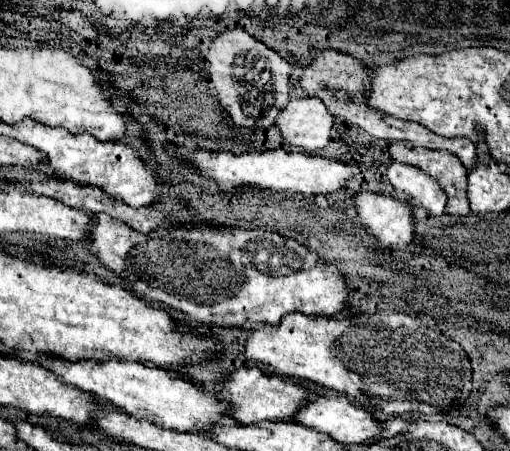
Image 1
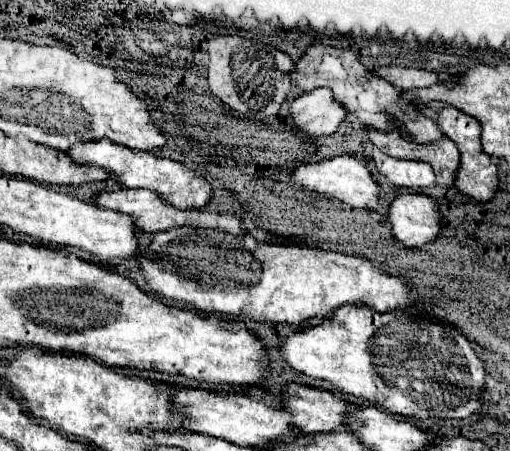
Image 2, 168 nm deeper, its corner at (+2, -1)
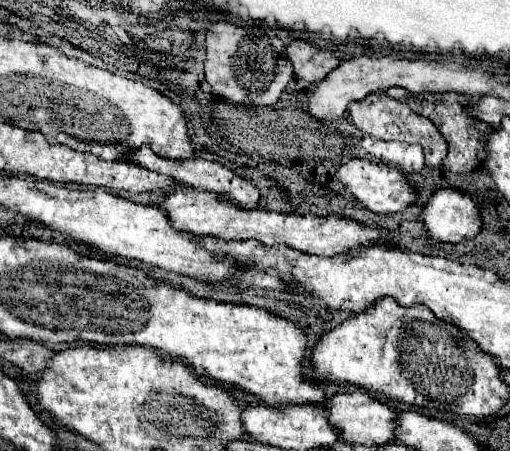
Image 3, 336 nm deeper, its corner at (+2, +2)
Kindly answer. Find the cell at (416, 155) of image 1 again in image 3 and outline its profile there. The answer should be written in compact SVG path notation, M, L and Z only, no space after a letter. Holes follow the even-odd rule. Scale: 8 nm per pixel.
M369 93L363 101L353 103L349 107L349 113L351 113L355 127L361 129L363 133L369 133L369 135L375 135L381 139L401 139L407 143L419 143L423 147L427 167L441 165L445 151L447 151L447 143L445 143L443 135L437 131L437 127L429 119L409 111L409 107L405 107L405 103L399 103L397 99L385 97L385 93Z

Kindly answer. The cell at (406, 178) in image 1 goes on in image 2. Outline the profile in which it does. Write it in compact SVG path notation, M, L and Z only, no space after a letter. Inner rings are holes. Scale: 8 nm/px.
M373 148L373 160L377 170L395 186L403 188L435 188L435 172L427 162L397 160L381 150Z

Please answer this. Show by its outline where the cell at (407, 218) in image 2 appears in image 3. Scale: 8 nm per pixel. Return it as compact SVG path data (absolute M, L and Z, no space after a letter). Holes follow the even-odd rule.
M441 189L427 201L423 223L435 241L461 243L481 231L483 217L467 193Z

